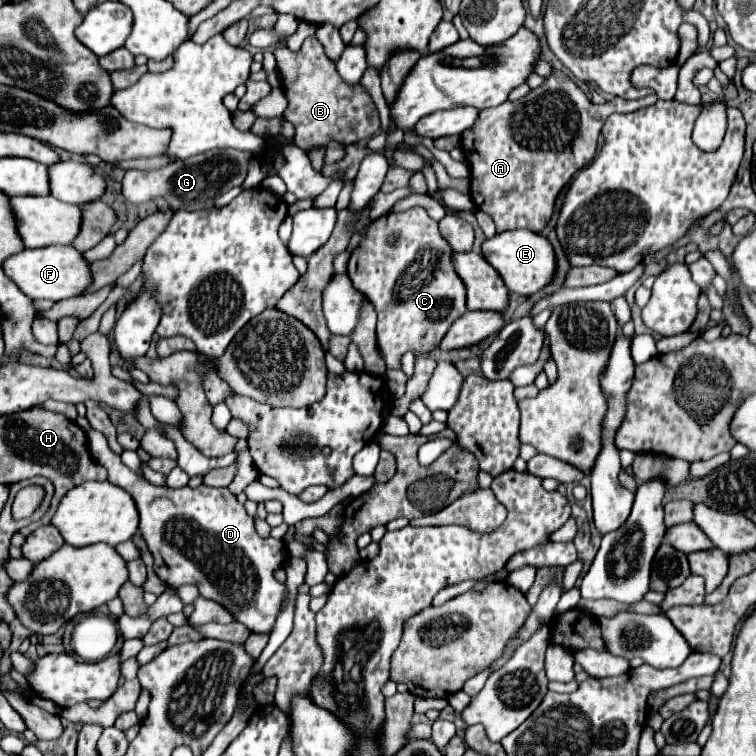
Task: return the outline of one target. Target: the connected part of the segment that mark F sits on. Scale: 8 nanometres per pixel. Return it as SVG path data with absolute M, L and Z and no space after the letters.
M47 246L47 248L25 248L23 252L11 256L3 264L5 274L33 300L67 300L75 296L83 296L91 286L91 262L85 260L81 252L73 246Z

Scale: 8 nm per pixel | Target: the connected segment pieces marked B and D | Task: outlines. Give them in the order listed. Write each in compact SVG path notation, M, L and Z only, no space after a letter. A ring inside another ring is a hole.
M315 36L307 38L299 52L291 52L287 46L279 46L273 54L283 74L283 88L289 100L283 116L295 126L295 144L301 150L327 144L329 140L337 140L339 144L347 146L379 132L379 114L375 112L373 100L361 88L361 84L347 86L339 78L335 64L325 56L323 46Z
M91 428L87 438L93 458L107 468L109 480L135 498L141 518L139 532L155 558L157 576L173 586L197 586L203 598L225 606L233 618L251 632L269 634L285 596L285 586L273 578L273 570L287 560L285 544L275 538L261 538L255 530L255 520L229 488L201 484L197 488L183 486L173 490L153 486L131 472L121 458L111 452L101 432Z

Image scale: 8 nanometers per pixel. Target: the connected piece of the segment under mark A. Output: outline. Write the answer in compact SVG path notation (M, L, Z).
M555 70L541 88L531 90L525 98L517 102L503 102L495 108L483 110L473 128L463 132L461 142L465 158L471 164L471 198L475 206L493 218L497 232L527 228L541 234L555 212L555 200L561 190L569 184L573 174L577 174L595 158L599 132L607 116L611 116L613 112L633 112L651 106L657 100L659 98L651 94L639 100L613 98L605 104L593 104L569 76Z

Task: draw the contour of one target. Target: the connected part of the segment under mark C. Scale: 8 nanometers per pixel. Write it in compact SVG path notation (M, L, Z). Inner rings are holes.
M413 206L413 208L405 210L405 212L389 212L389 214L381 216L381 218L377 218L375 222L371 222L365 240L363 240L361 246L353 252L353 258L349 258L349 278L351 278L353 286L355 286L371 304L375 304L375 310L377 310L377 316L379 316L379 320L377 320L377 352L379 352L379 356L385 360L387 370L401 370L401 358L403 358L405 352L429 354L431 350L435 350L435 348L439 346L439 342L443 340L443 336L447 334L447 330L451 328L451 324L453 324L459 316L463 316L463 314L467 312L467 306L465 306L465 304L467 304L467 288L463 288L463 280L459 280L459 274L455 274L455 270L451 268L451 260L453 260L453 250L451 250L451 246L447 244L447 240L443 240L437 222L433 222L433 220L429 218L427 210L421 208L421 206ZM391 236L395 236L395 242L389 242Z

